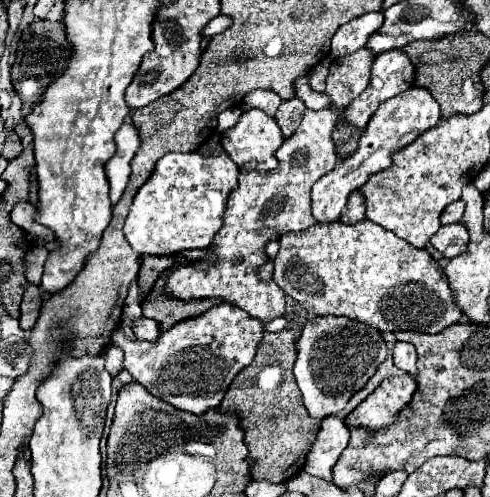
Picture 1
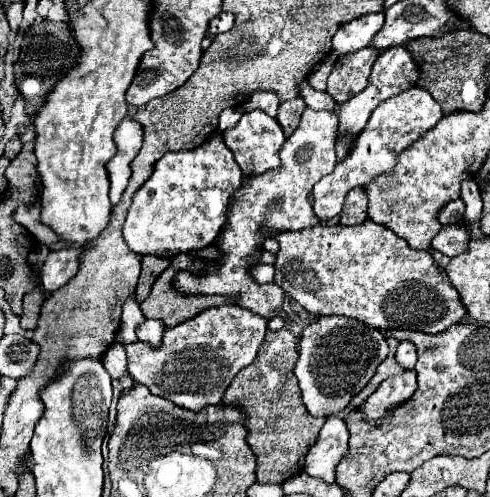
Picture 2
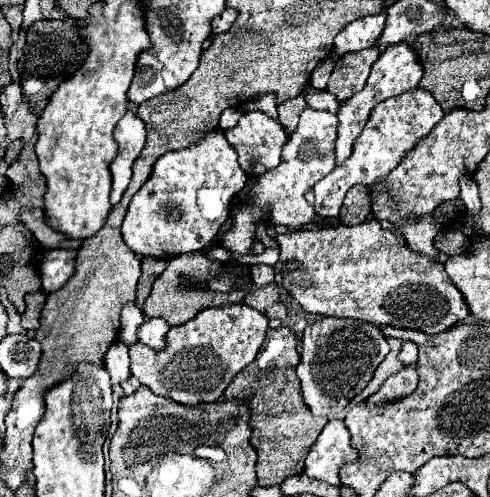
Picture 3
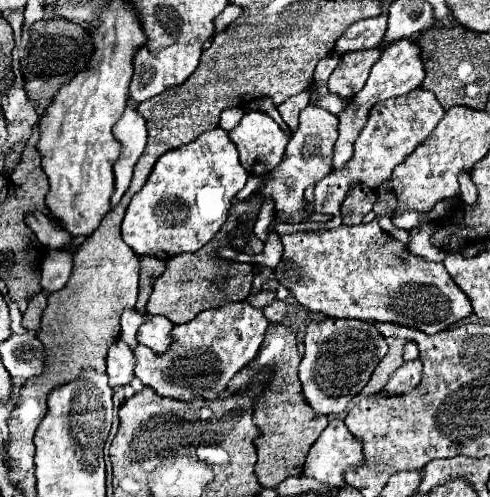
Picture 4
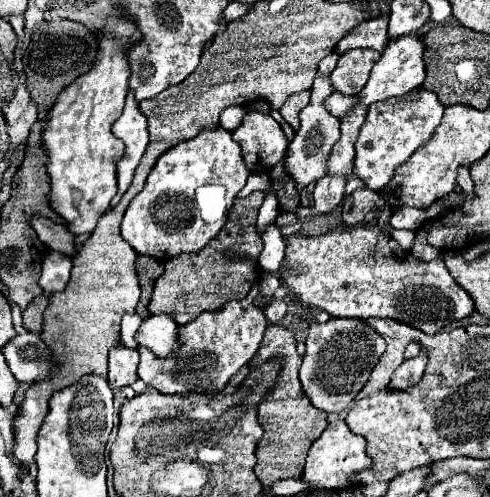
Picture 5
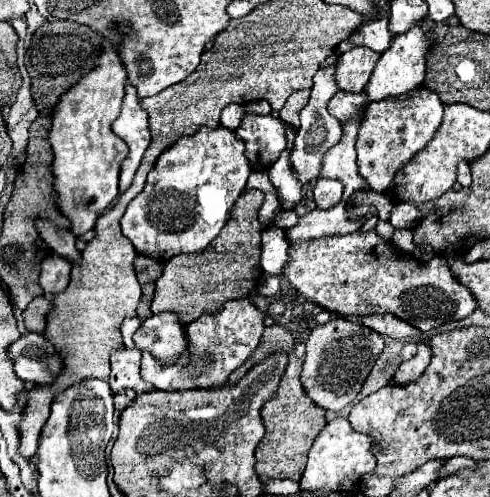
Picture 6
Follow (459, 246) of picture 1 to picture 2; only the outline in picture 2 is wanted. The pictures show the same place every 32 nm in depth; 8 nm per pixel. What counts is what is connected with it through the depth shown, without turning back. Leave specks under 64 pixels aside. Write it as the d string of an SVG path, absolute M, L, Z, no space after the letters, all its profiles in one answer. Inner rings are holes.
M442 226L442 230L432 238L432 248L442 252L444 256L456 256L468 250L468 234L464 226Z

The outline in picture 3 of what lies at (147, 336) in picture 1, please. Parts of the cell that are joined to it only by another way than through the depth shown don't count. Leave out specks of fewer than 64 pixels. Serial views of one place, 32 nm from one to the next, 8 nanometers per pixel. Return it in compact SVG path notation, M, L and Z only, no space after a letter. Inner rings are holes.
M154 318L154 320L146 320L140 328L138 328L138 340L154 350L162 350L164 348L164 336L168 332L168 322L164 318Z

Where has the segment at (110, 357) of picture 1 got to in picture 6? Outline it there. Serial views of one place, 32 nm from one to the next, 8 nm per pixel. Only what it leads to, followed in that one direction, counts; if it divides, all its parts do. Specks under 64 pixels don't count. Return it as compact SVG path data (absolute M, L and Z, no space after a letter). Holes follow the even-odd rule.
M122 348L112 352L110 388L118 392L122 388L134 388L136 382L140 382L140 350Z

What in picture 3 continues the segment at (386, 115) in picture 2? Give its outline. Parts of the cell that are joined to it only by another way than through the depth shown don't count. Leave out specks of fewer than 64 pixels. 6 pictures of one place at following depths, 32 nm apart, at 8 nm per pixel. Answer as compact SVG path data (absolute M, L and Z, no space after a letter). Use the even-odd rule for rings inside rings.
M414 88L410 92L404 92L400 96L394 96L394 98L380 102L372 110L362 134L356 138L352 156L346 160L346 164L336 166L328 176L324 176L314 186L314 196L316 196L314 210L316 210L316 214L320 218L328 218L328 220L338 218L344 196L352 186L359 184L368 186L372 182L376 182L378 178L386 176L388 172L392 172L398 166L404 152L414 148L416 142L422 140L442 120L442 116L444 116L444 112L442 112L440 104L436 104L434 96L424 88Z

